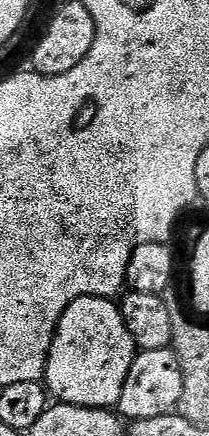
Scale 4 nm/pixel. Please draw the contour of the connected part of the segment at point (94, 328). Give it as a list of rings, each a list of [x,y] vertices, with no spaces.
[[[100,296],[78,298],[68,304],[64,316],[60,316],[60,324],[50,345],[50,358],[46,362],[44,385],[59,403],[68,406],[87,406],[97,410],[117,407],[135,353],[132,332],[128,332],[115,299]]]

